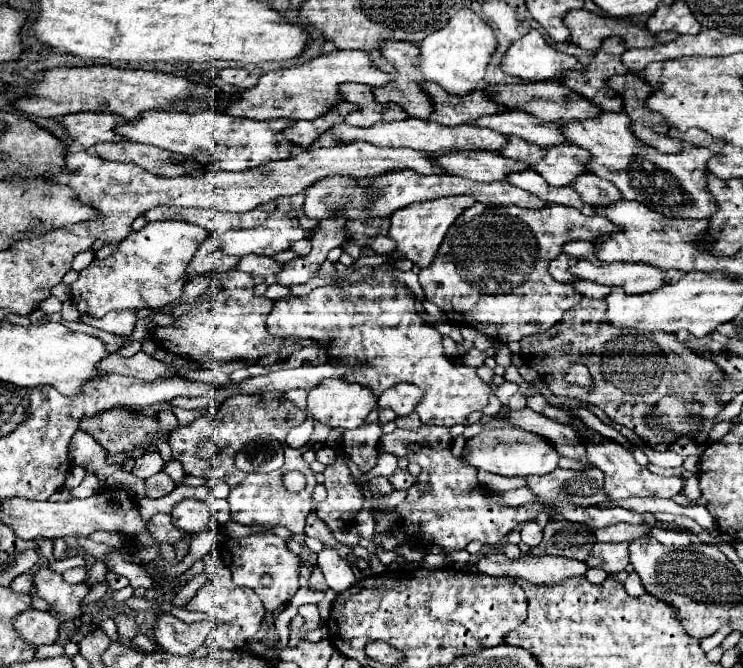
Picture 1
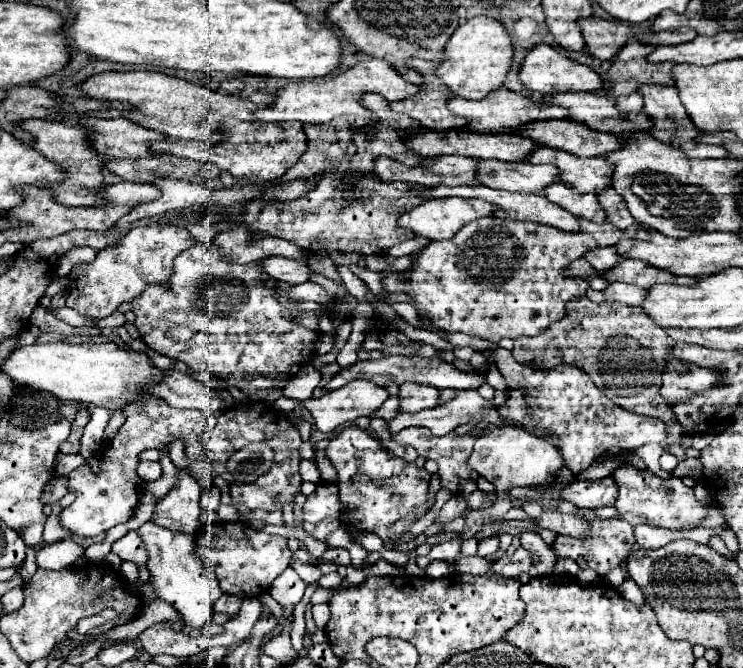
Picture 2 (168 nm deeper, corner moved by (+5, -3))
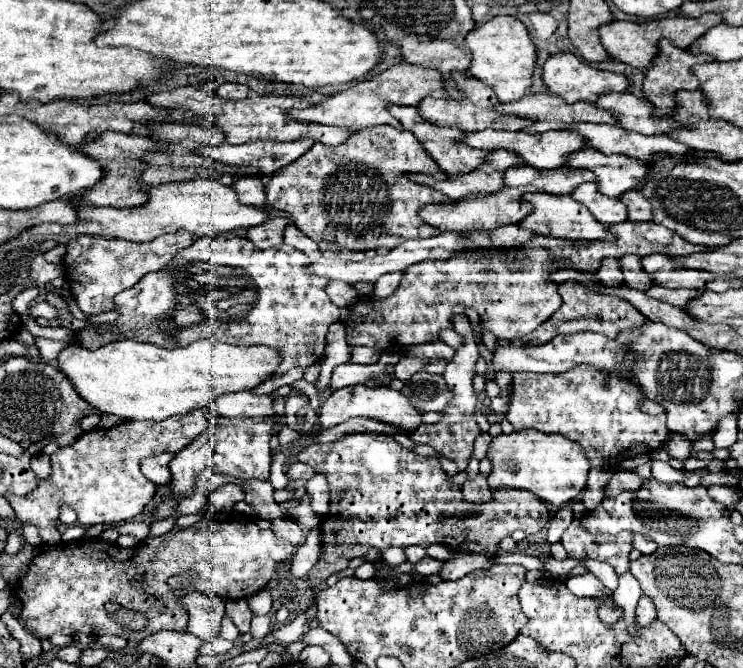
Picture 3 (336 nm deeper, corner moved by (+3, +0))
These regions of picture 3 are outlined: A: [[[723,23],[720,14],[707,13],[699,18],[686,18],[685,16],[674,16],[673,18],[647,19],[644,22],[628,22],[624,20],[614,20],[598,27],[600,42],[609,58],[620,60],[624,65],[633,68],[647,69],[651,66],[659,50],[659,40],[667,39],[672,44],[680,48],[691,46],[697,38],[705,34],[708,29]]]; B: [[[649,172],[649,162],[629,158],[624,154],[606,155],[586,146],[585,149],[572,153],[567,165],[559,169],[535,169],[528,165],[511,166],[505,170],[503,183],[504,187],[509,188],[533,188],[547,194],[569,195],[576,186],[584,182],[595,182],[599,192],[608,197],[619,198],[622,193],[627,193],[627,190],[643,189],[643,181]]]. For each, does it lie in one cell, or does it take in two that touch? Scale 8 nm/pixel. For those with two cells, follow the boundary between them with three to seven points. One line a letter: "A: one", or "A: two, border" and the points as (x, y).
A: one
B: two, border (566, 165), (588, 169), (595, 176), (595, 181)

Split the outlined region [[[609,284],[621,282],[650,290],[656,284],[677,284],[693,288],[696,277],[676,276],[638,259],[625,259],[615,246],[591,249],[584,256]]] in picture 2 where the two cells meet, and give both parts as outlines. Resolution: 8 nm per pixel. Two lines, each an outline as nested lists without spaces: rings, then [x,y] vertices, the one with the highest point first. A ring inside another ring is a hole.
[[[615,246],[591,249],[584,257],[592,264],[598,275],[617,268],[618,264],[625,259],[623,255],[618,254]]]
[[[624,259],[617,268],[609,269],[609,272],[603,272],[600,276],[609,281],[609,284],[621,282],[645,290],[650,290],[656,284],[677,284],[689,288],[697,284],[696,277],[676,276],[638,259]]]

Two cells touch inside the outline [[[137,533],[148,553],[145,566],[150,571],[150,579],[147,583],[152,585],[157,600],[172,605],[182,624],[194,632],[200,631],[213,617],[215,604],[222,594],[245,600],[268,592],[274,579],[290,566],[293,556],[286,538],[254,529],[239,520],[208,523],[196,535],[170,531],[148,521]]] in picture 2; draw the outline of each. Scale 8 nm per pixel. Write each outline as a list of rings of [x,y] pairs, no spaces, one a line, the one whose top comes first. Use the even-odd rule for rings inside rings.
[[[208,523],[199,528],[195,536],[196,556],[206,569],[214,573],[223,594],[246,597],[260,597],[268,592],[274,579],[290,566],[293,553],[288,549],[287,539],[254,529],[248,523]]]
[[[153,521],[143,523],[137,533],[146,546],[148,561],[145,566],[150,571],[147,583],[152,585],[157,600],[172,605],[180,615],[182,624],[191,627],[194,632],[200,631],[213,617],[215,604],[223,592],[214,573],[204,567],[194,552],[196,535],[170,531],[155,525]]]

